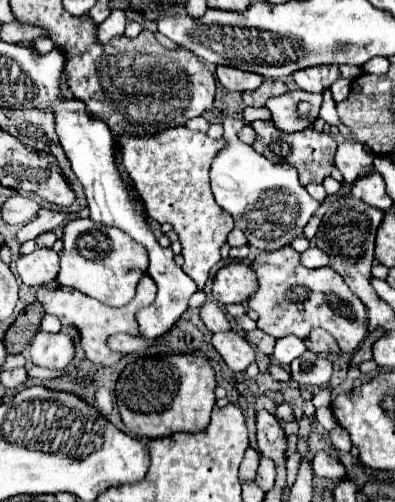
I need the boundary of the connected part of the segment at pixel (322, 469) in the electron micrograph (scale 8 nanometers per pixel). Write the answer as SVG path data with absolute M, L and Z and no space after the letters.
M326 452L316 454L316 458L312 460L312 470L316 476L330 478L330 480L344 480L346 478L346 466Z

